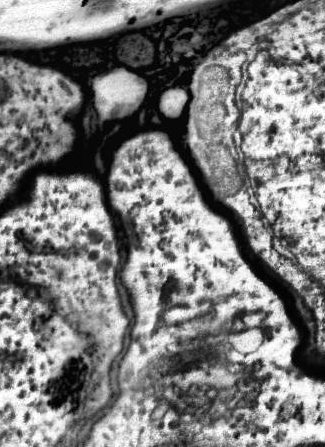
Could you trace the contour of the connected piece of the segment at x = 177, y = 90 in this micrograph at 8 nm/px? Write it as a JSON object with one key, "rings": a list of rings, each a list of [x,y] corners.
{"rings":[[[168,87],[166,91],[160,93],[158,99],[158,111],[166,117],[166,119],[180,119],[186,111],[188,105],[188,91],[182,87]]]}

